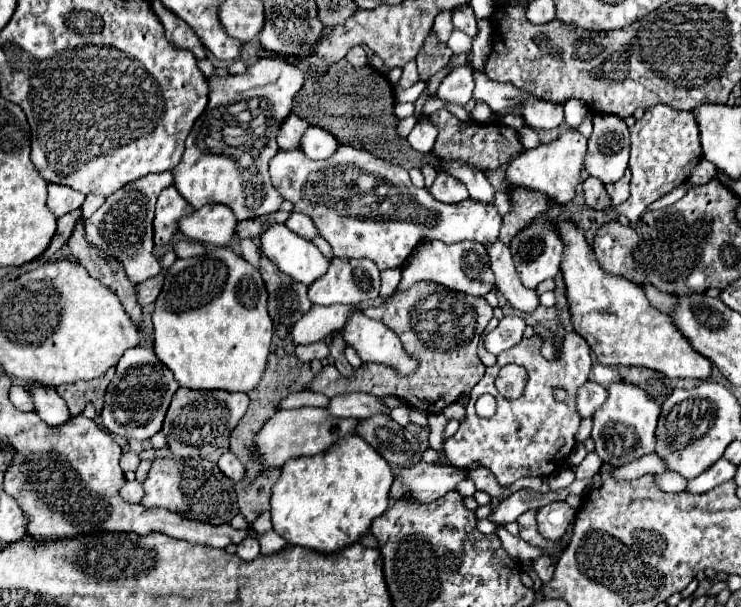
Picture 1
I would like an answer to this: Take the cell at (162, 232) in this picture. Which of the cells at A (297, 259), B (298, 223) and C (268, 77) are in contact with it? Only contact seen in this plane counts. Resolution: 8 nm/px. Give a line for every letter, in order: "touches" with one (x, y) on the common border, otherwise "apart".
A: apart
B: apart
C: touches (183, 197)

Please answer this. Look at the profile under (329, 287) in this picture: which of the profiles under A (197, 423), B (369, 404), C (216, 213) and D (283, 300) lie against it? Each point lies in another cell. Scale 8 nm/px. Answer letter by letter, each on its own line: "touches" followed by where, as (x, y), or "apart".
A: apart
B: apart
C: apart
D: touches (307, 296)

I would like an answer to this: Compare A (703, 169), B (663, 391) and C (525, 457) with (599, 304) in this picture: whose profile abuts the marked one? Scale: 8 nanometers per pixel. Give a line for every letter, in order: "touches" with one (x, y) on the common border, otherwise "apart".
A: apart
B: touches (650, 369)
C: touches (584, 340)

